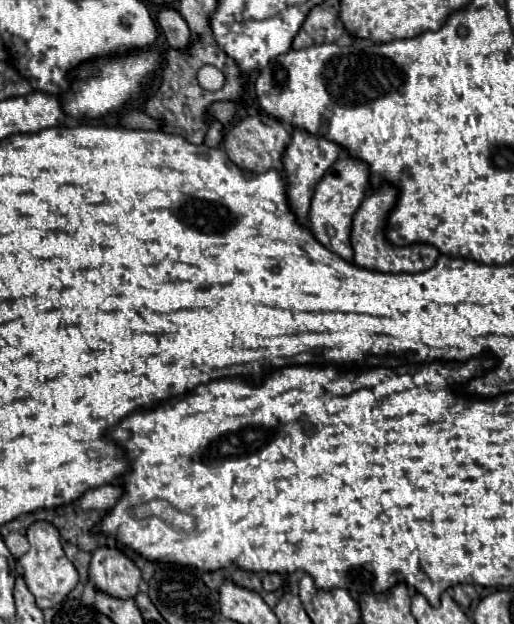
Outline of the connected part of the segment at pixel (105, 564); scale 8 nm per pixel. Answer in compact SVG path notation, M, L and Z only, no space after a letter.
M101 547L93 551L89 565L89 583L117 599L131 599L139 591L141 573L129 557L117 549Z

